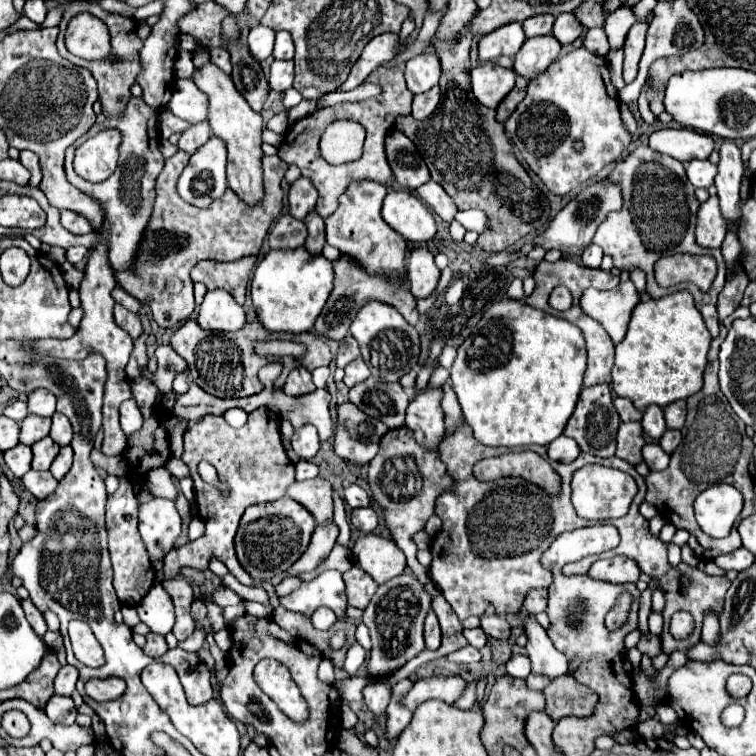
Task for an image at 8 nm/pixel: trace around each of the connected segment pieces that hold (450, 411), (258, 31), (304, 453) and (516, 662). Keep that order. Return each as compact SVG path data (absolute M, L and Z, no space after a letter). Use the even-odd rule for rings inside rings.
M448 383L442 385L442 391L444 391L442 409L446 411L446 427L448 427L446 435L450 435L454 431L454 427L462 423L462 409L460 409L460 403L456 399L456 393L452 391L452 387Z
M256 25L250 29L248 33L248 47L252 51L252 55L258 61L264 61L272 55L272 47L274 47L274 31L266 25Z
M304 425L304 429L294 431L292 449L300 459L304 459L304 461L312 459L320 449L320 439L318 439L316 429L312 429L312 425Z
M512 655L512 657L508 659L508 663L506 663L506 671L508 671L508 675L526 679L526 677L530 675L528 657L526 657L526 655Z

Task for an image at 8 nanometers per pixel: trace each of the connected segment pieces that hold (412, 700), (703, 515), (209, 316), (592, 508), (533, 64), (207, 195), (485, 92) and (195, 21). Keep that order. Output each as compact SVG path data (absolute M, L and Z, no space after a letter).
M430 677L430 679L416 679L414 687L402 697L402 703L408 709L416 709L420 703L428 699L440 699L448 705L454 705L466 689L466 681L462 677Z
M715 483L696 497L694 511L700 529L710 537L726 537L742 511L744 498L732 485Z
M224 289L208 291L198 313L198 323L208 331L234 331L246 323L244 309Z
M586 465L574 473L572 479L572 505L582 519L612 519L622 517L636 495L636 481L622 471L602 465Z
M552 35L526 39L514 59L514 71L526 79L542 75L550 67L550 63L556 61L560 47L562 45Z
M212 135L208 143L190 157L178 179L178 193L196 207L208 207L226 187L226 143Z
M484 63L472 69L474 97L490 109L496 109L500 105L500 101L512 91L514 81L516 81L514 71L494 63Z
M208 1L208 3L198 5L190 13L186 13L178 21L178 29L180 33L190 33L206 49L218 47L218 45L224 47L224 43L220 41L220 21L226 15L230 13L224 7L216 5L214 1Z

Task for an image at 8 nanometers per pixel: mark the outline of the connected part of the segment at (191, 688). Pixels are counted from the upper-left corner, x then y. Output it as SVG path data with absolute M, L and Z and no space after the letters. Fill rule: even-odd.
M176 647L176 649L170 649L162 657L162 661L176 669L190 705L204 703L204 701L208 701L212 697L210 669L198 657L198 653L188 653L188 651Z

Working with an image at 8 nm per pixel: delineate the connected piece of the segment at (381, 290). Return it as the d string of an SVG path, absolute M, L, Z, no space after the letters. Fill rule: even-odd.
M340 253L340 257L336 261L332 261L332 265L334 265L334 289L332 289L320 317L316 319L316 325L314 325L314 329L320 335L328 335L330 339L342 341L346 337L348 327L354 321L356 313L370 301L380 301L380 303L392 305L404 315L404 319L410 325L418 325L420 313L416 311L416 299L410 293L410 285L408 285L406 277L400 281L392 281L390 277L384 277L384 275L370 275L356 261L352 261L346 253Z

